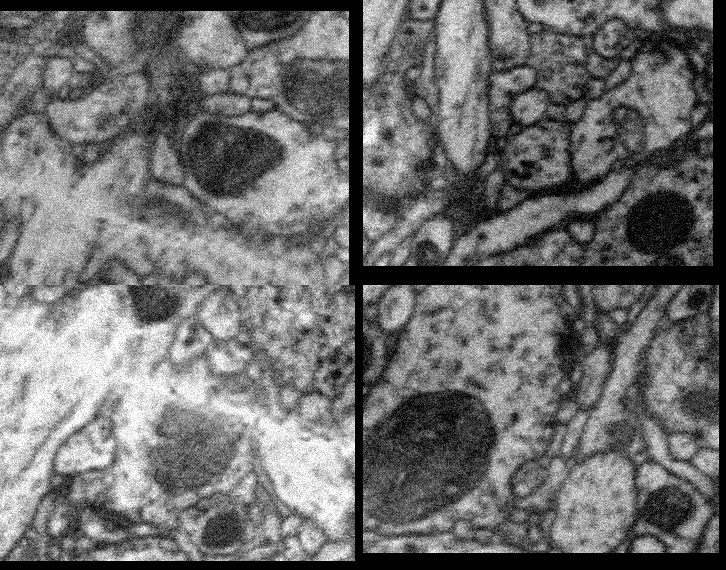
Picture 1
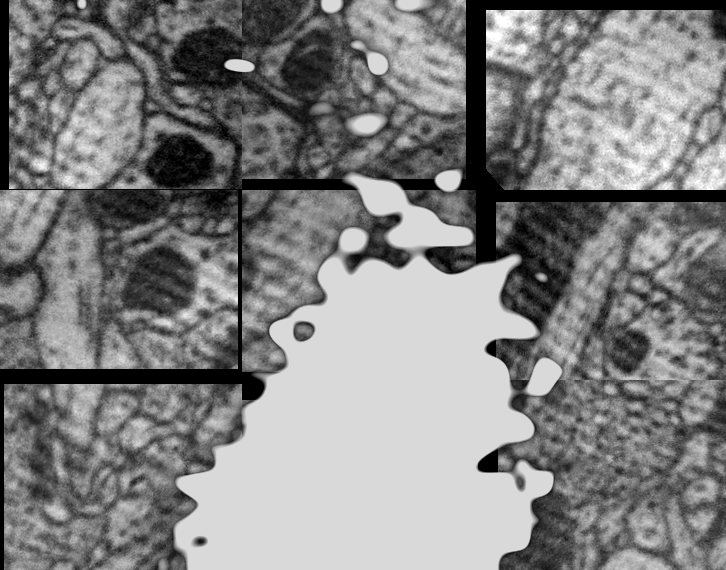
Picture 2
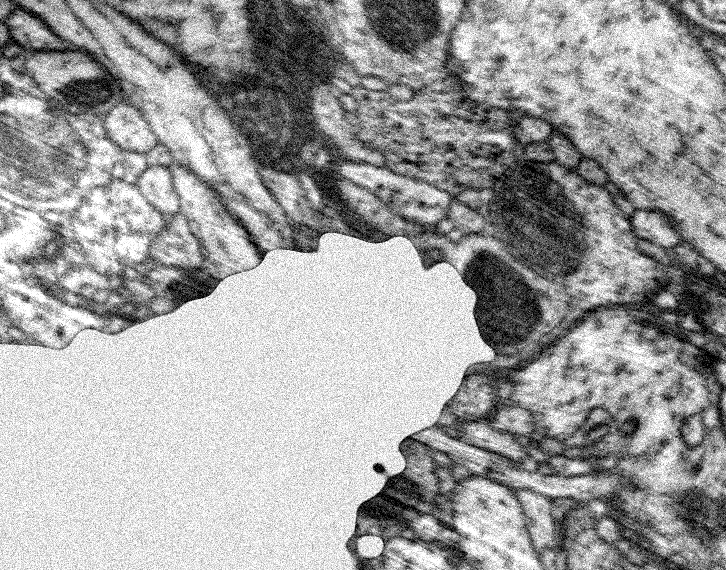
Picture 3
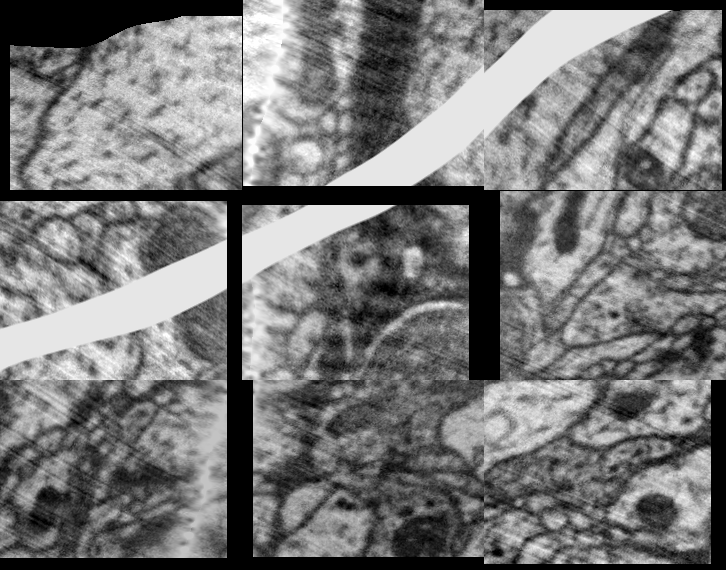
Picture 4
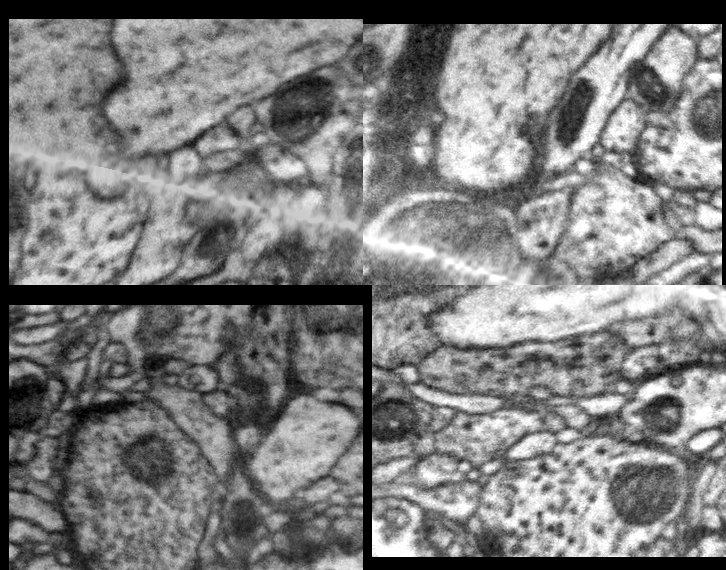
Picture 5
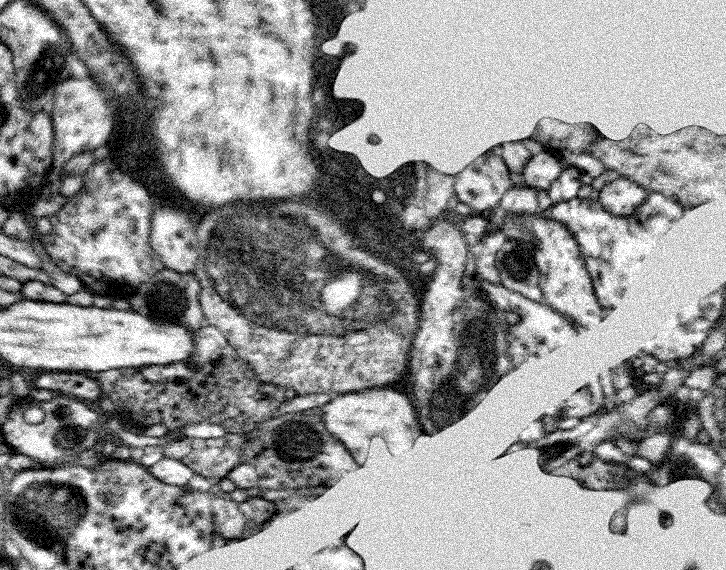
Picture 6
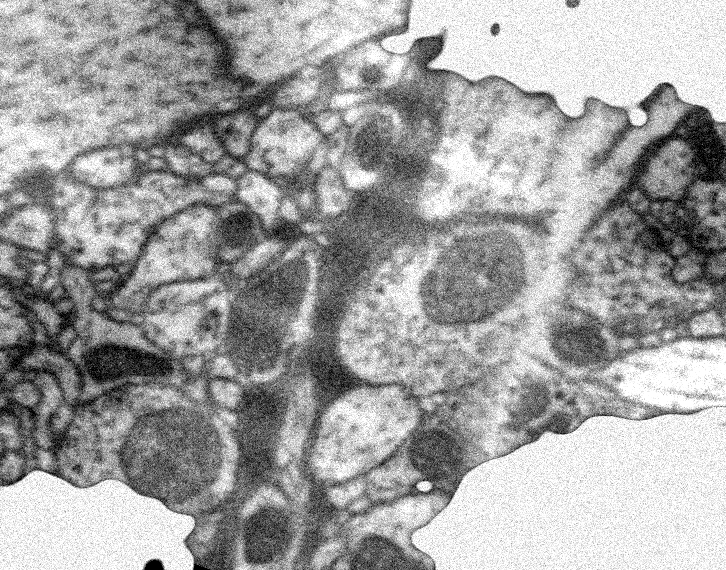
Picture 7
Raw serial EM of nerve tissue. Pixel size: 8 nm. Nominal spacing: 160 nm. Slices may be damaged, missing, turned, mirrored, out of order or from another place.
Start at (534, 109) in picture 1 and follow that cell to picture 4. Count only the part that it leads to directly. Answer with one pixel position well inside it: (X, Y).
(539, 550)

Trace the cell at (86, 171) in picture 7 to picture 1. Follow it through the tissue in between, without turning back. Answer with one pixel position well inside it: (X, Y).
(91, 448)

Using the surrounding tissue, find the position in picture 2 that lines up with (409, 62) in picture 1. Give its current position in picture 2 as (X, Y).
(15, 361)

